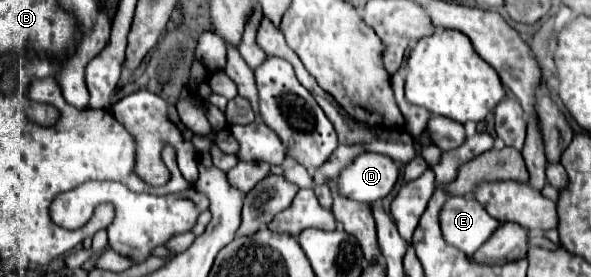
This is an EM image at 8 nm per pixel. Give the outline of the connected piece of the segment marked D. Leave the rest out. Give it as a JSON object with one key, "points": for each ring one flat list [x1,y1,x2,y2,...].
{"points":[[365,152,341,172,339,190,341,194,353,200,369,204,385,198,393,190,397,180,399,166,393,158,375,152]]}

